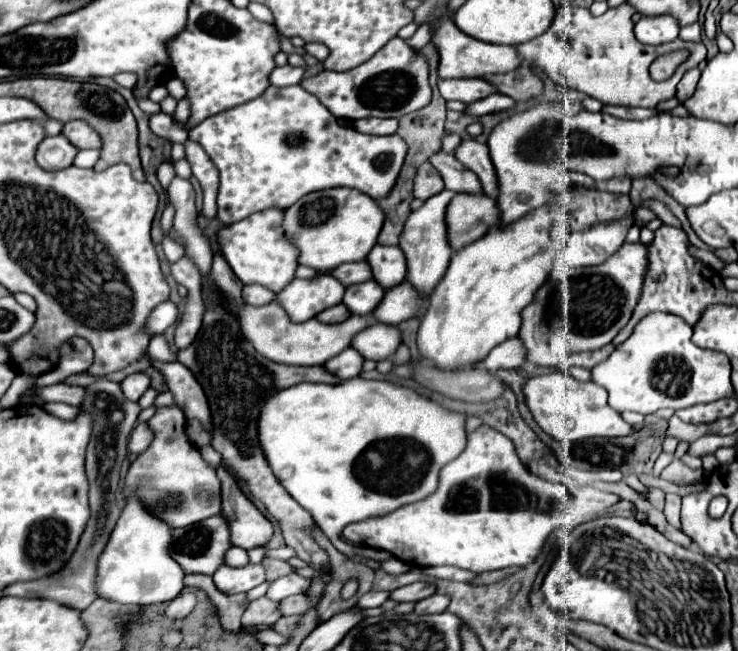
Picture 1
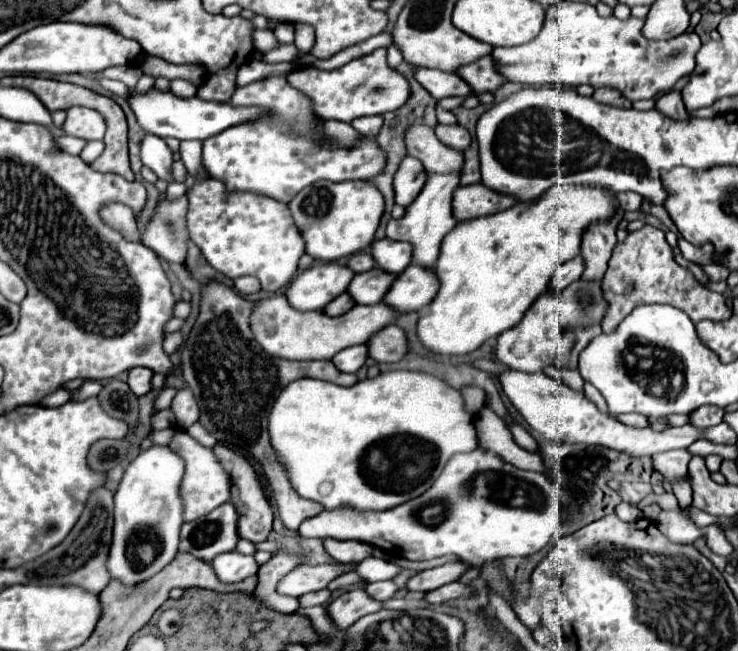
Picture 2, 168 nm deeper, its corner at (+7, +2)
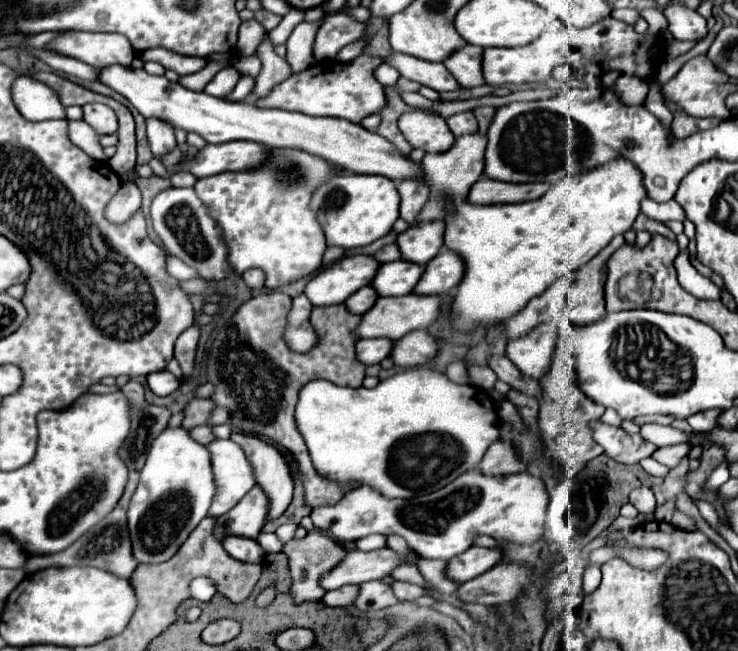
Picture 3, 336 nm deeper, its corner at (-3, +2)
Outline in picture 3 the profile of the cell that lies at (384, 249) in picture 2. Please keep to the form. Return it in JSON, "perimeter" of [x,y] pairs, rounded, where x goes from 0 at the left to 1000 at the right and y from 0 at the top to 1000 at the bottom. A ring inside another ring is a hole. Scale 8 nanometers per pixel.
{"perimeter":[[[580,339],[572,346],[553,349],[537,367],[537,373],[545,386],[545,398],[577,407],[593,392],[596,379],[602,376],[602,339]]]}

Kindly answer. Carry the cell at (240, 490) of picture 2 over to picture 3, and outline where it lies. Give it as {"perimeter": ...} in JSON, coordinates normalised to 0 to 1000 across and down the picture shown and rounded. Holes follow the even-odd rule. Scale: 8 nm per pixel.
{"perimeter":[[[314,665],[312,674],[333,693],[333,702],[344,714],[347,742],[355,745],[355,751],[366,763],[369,782],[363,797],[379,794],[396,770],[398,751],[398,736],[388,702],[371,684],[333,665]]]}

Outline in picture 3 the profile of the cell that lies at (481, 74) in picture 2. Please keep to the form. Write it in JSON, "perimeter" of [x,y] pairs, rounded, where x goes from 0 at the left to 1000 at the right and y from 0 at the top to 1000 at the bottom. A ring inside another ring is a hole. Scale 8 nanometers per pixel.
{"perimeter":[[[629,69],[602,91],[604,106],[626,134],[656,131],[653,121],[653,75],[648,69]]]}

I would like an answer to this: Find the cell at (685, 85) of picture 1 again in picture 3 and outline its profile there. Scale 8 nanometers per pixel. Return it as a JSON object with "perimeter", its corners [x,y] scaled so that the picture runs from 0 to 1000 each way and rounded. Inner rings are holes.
{"perimeter":[[[927,171],[916,174],[913,186],[911,186],[911,204],[913,204],[913,210],[930,214],[930,210],[935,210],[943,204],[947,198],[943,186],[938,178],[930,177]]]}

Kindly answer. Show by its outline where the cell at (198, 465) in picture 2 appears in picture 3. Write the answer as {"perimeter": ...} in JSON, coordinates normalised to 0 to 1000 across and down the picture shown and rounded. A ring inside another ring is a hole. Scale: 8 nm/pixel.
{"perimeter":[[[295,674],[282,684],[293,736],[293,760],[285,776],[287,794],[309,788],[344,745],[344,720],[325,684],[312,674]]]}

